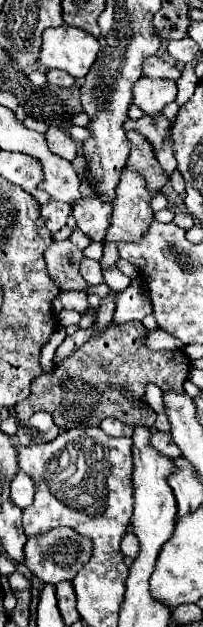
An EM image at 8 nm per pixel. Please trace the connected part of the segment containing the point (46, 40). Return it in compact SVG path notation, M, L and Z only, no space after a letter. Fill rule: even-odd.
M62 24L42 32L40 64L44 64L48 70L58 68L74 78L84 78L94 64L98 50L100 44L92 34Z

